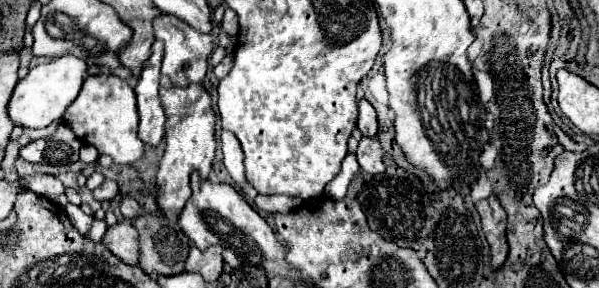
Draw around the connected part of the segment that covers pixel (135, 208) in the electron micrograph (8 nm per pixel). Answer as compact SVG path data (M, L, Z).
M125 195L121 201L121 213L125 219L135 219L139 215L139 203L131 195Z

